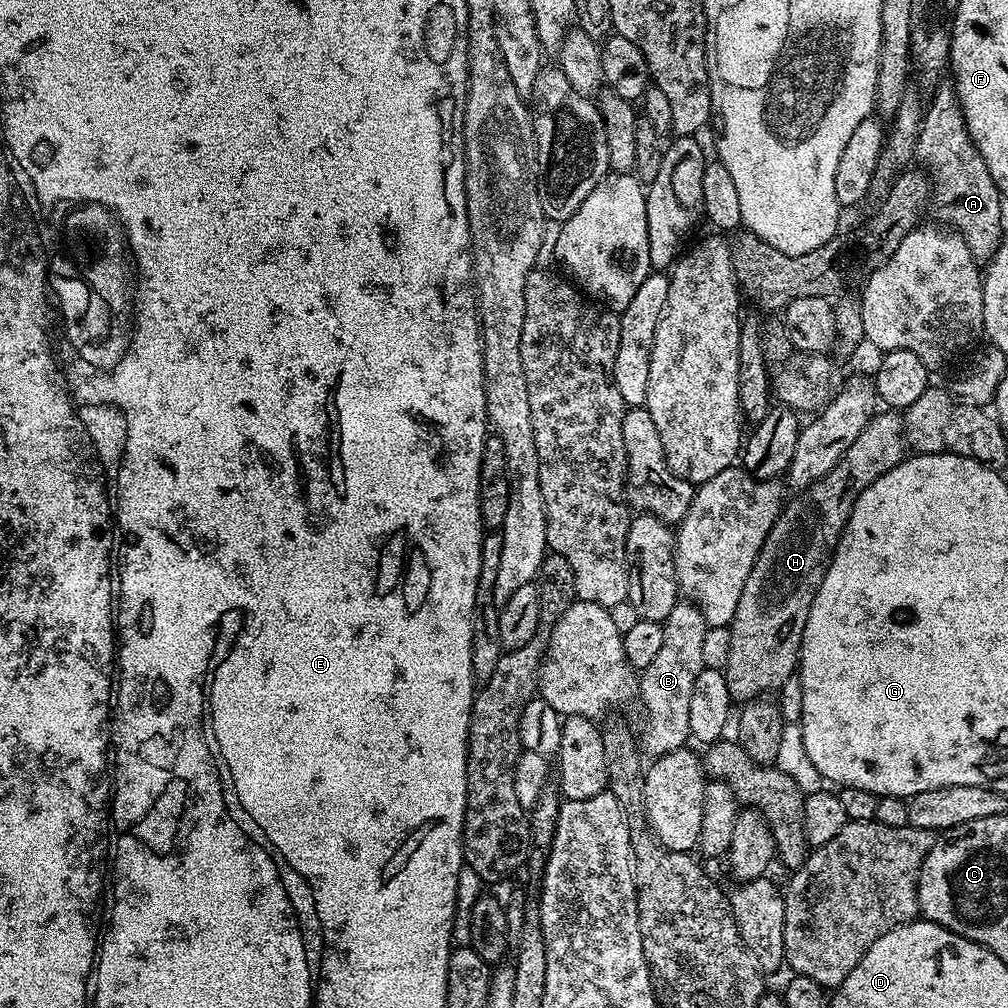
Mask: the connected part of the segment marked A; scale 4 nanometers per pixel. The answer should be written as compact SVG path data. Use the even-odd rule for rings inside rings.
M941 82L935 85L932 101L927 101L924 121L916 143L915 159L922 165L934 185L935 203L940 203L939 219L967 240L977 261L987 261L1002 243L1004 208L1002 197L982 154L968 133L966 118L960 109L955 87ZM944 219L944 220L943 220Z

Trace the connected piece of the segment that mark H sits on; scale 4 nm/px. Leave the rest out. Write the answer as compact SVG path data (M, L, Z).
M892 410L877 411L866 426L866 430L862 430L862 434L854 438L854 446L846 450L838 466L834 466L834 470L830 470L826 478L803 489L797 495L800 496L797 500L787 501L780 517L774 522L770 534L766 534L762 550L750 570L750 578L746 578L746 586L742 586L742 598L738 598L738 610L734 610L734 618L728 625L730 658L726 658L726 666L722 671L733 701L754 700L761 694L778 690L788 678L797 675L800 643L808 611L818 594L818 586L822 586L822 578L826 578L828 564L832 561L834 550L850 518L850 510L858 494L862 494L862 490L866 490L870 482L886 474L886 470L898 466L904 459L906 459L906 441L903 419Z

